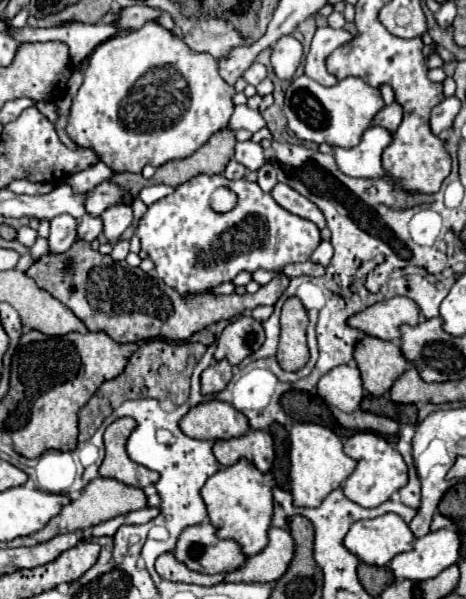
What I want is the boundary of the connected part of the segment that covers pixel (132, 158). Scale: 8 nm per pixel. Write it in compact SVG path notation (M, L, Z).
M148 22L138 30L108 38L90 54L84 82L72 100L66 132L78 146L96 150L108 168L116 172L142 172L146 164L158 168L170 160L192 156L212 134L226 128L234 110L234 94L236 90L220 78L216 58L194 54L180 38Z

